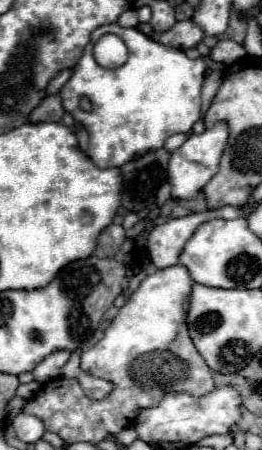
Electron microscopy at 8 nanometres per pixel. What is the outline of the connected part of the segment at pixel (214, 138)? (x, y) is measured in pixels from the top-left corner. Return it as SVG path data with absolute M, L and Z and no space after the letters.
M218 121L202 133L190 133L188 139L182 143L182 147L170 153L168 177L174 199L194 199L202 191L202 187L216 175L222 151L226 147L226 139L228 139L228 123Z

